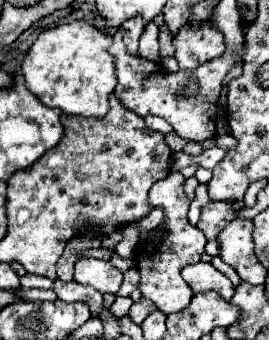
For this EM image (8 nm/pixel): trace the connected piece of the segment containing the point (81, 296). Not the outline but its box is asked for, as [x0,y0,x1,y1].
[52,278,102,316]

